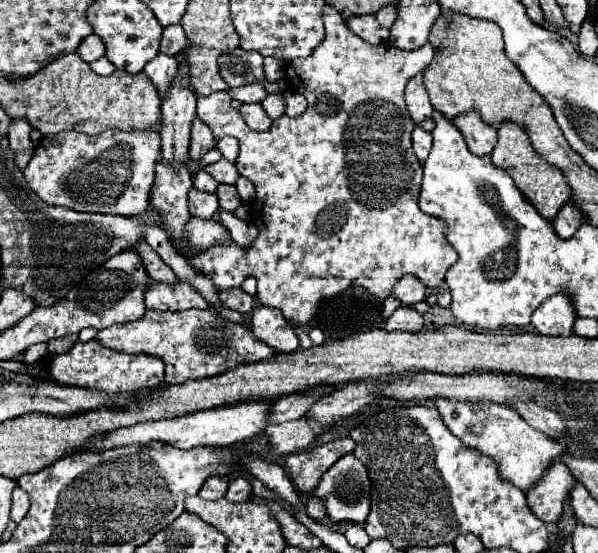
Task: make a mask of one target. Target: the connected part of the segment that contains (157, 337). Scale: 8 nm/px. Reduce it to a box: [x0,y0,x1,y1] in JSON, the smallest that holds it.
[96,309,278,385]

